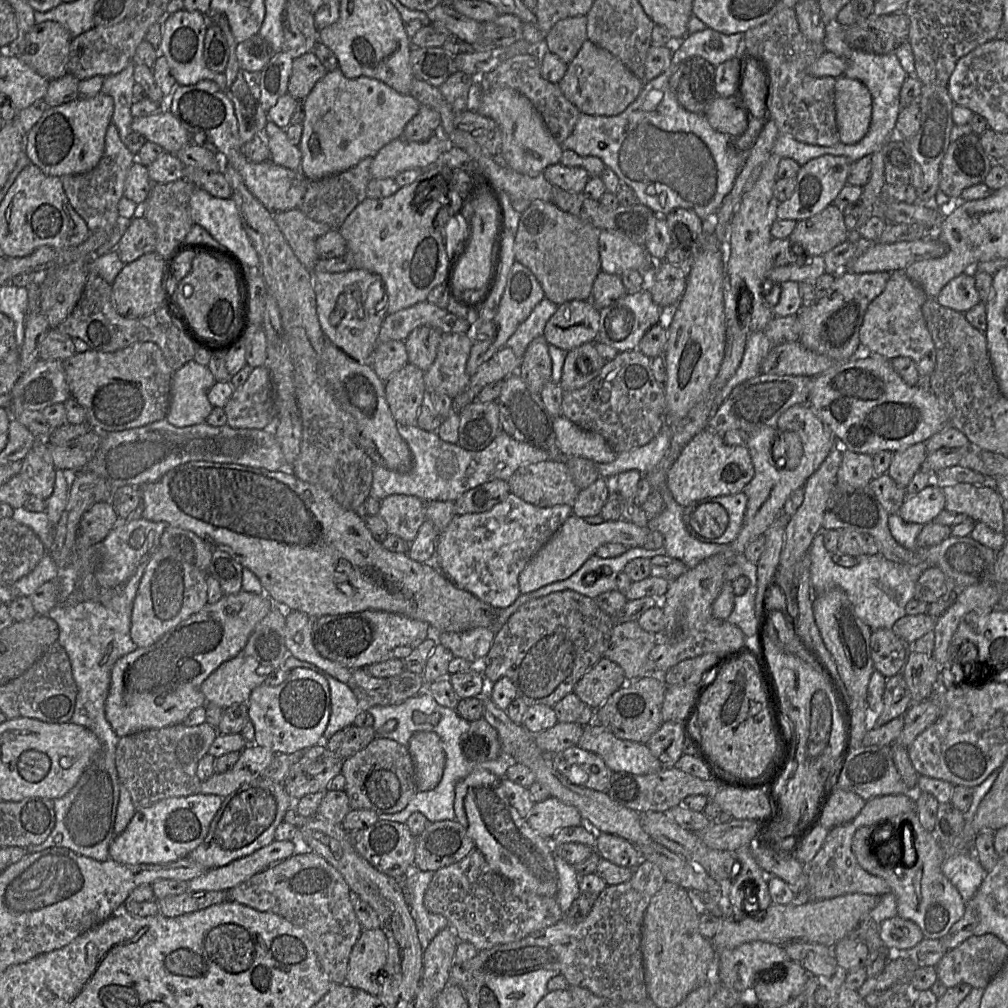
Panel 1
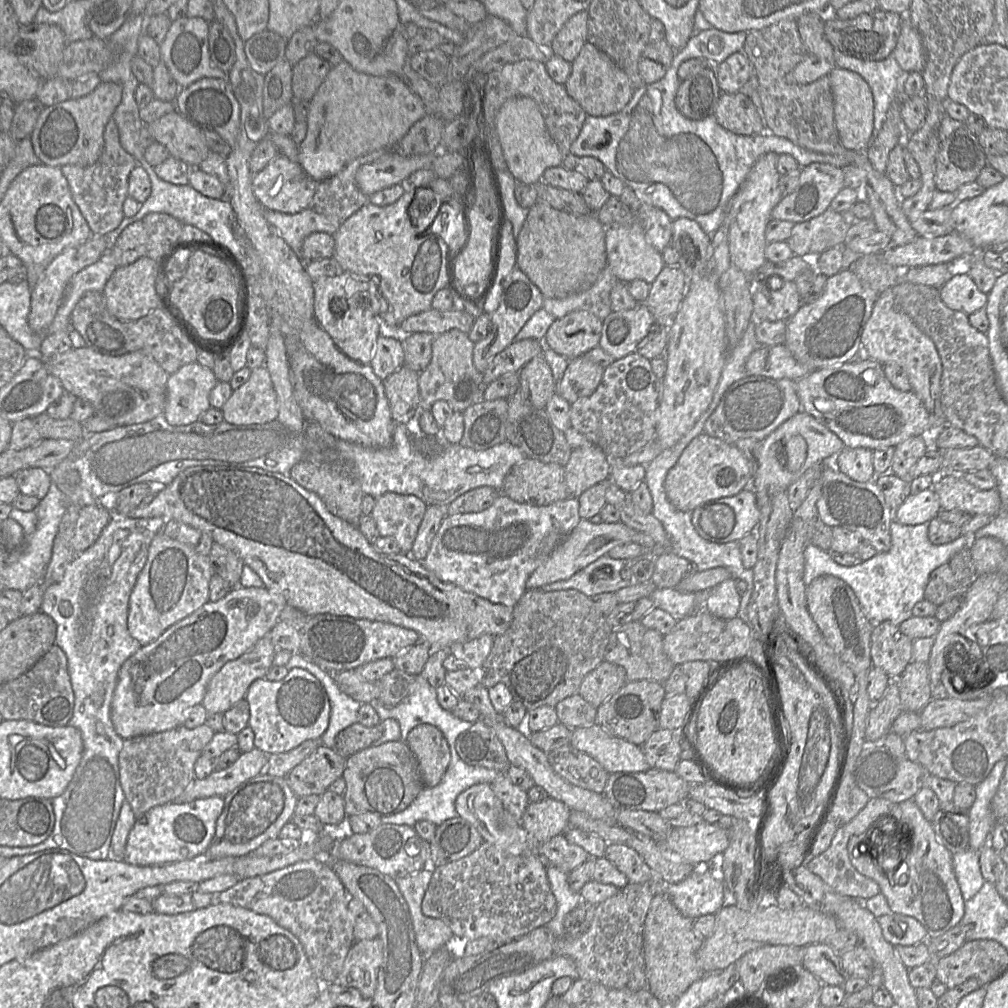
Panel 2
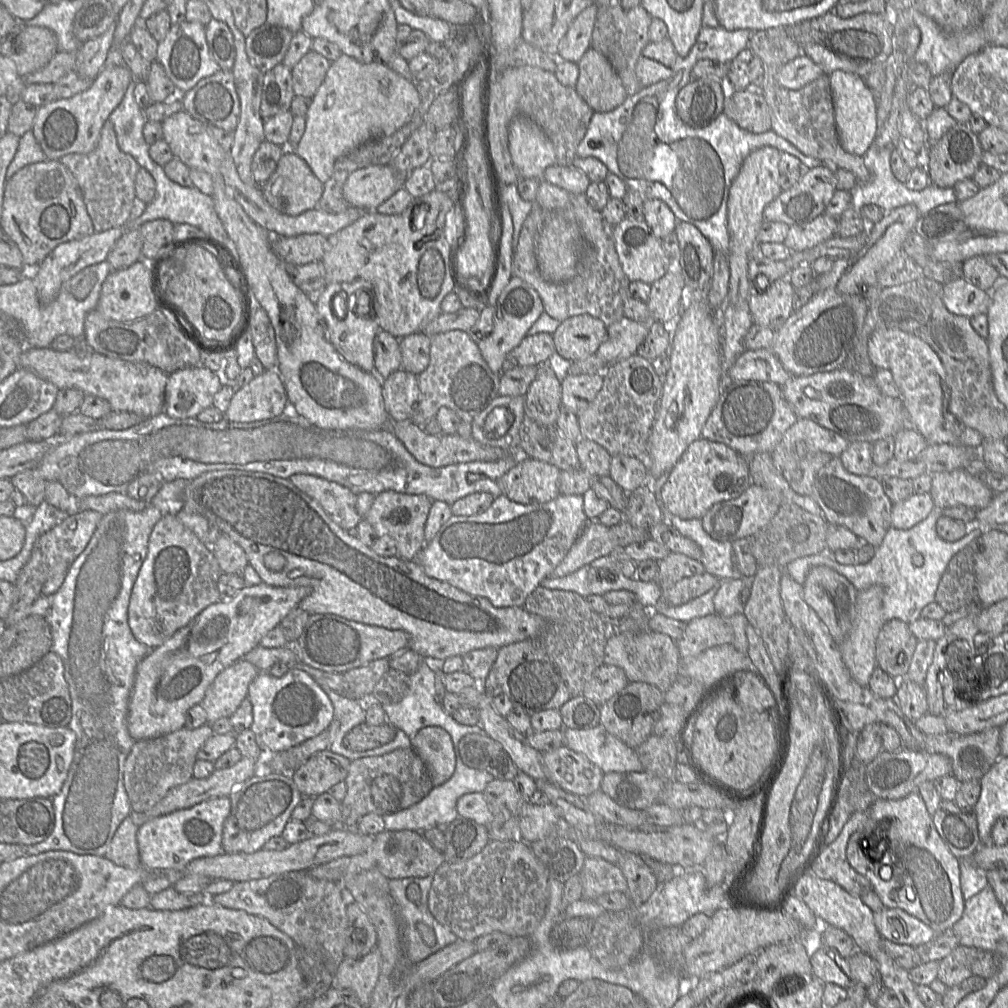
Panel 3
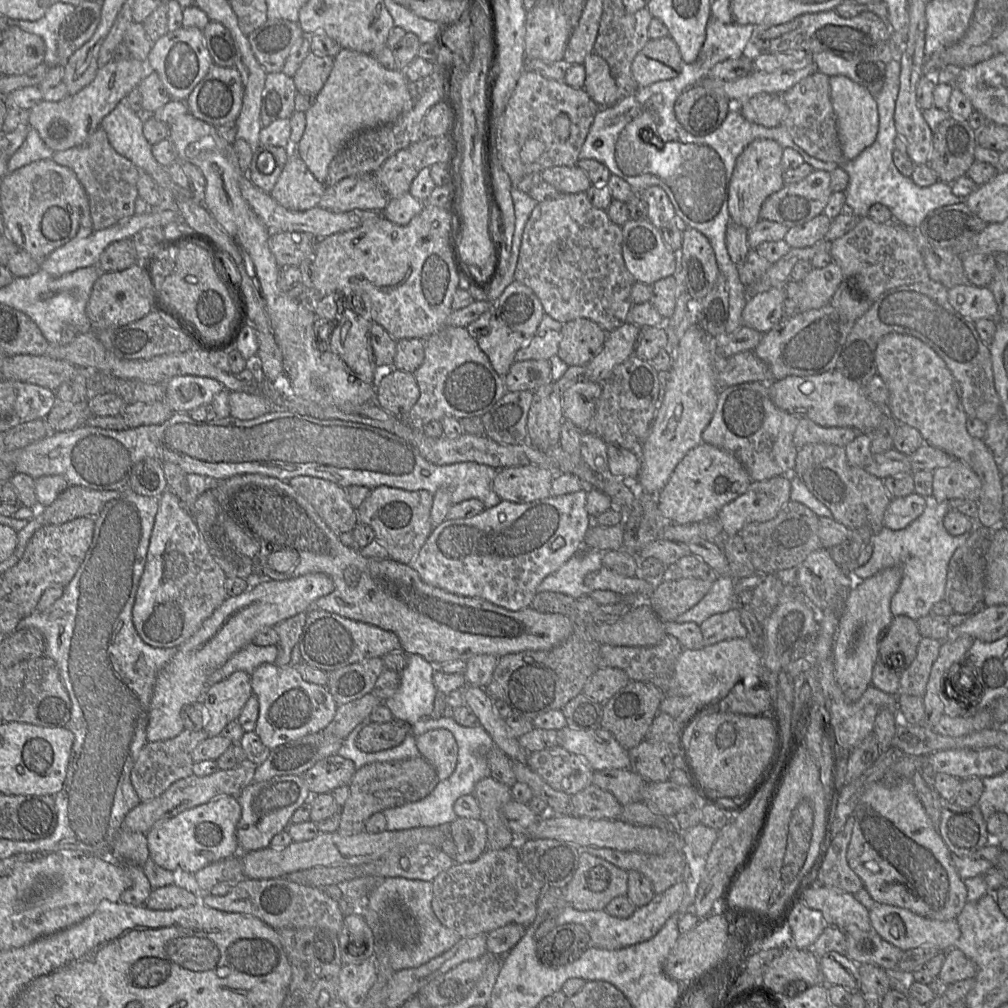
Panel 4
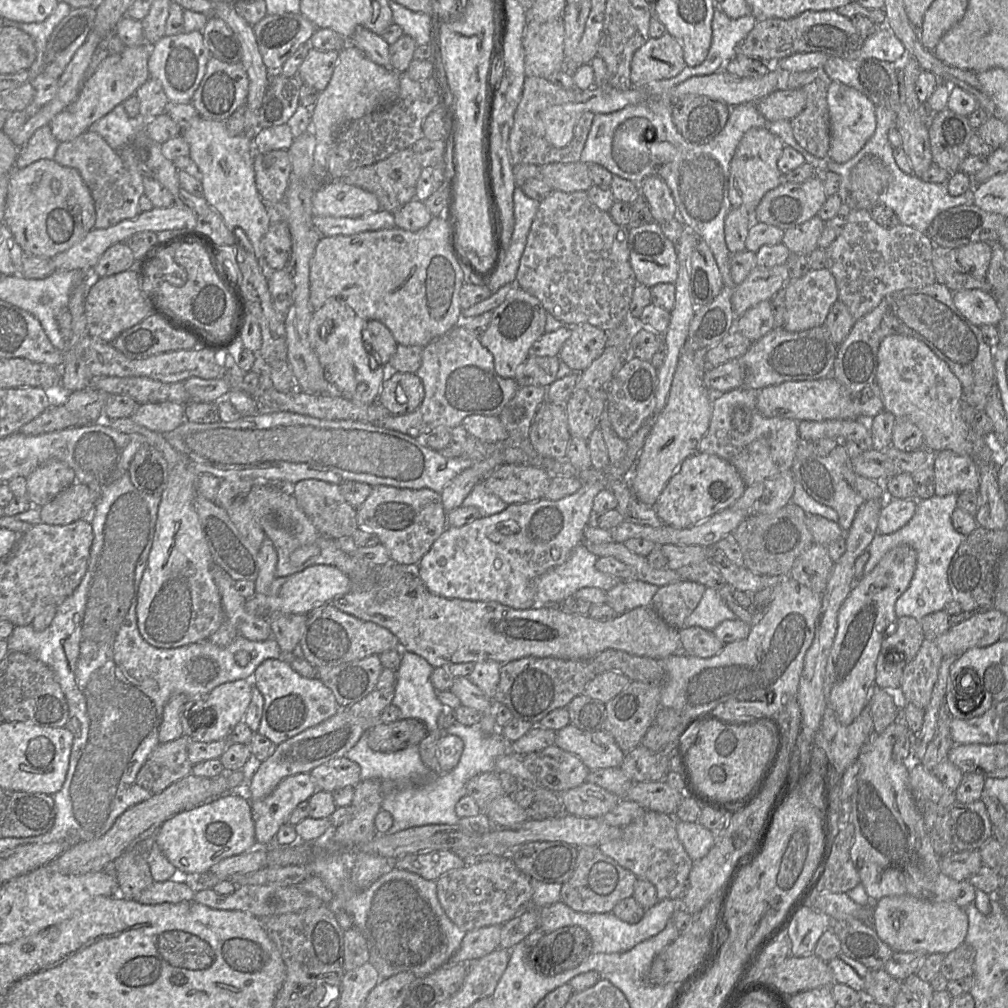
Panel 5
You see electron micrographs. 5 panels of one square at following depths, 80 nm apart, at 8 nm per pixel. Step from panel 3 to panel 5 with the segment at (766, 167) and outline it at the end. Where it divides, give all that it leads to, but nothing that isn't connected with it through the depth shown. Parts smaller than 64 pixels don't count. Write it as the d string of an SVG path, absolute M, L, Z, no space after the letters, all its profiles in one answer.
M751 128L744 134L742 139L740 140L740 142L736 148L736 151L734 153L734 156L730 162L730 176L729 176L729 200L730 200L730 203L731 203L732 207L745 207L748 210L748 212L752 213L752 222L753 222L753 213L754 213L756 207L758 206L758 204L760 203L760 201L762 200L763 196L770 190L778 187L783 181L784 175L780 172L780 170L778 168L778 160L780 159L780 157L782 155L784 147L785 147L785 145L784 145L783 141L778 136L772 134L767 129L765 129L765 128Z

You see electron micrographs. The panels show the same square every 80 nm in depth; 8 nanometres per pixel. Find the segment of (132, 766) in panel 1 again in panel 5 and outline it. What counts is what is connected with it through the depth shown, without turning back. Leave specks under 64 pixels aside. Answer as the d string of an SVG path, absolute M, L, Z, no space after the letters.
M182 735L176 740L160 743L139 770L137 784L156 795L189 775L193 766L188 758L191 742L190 736Z

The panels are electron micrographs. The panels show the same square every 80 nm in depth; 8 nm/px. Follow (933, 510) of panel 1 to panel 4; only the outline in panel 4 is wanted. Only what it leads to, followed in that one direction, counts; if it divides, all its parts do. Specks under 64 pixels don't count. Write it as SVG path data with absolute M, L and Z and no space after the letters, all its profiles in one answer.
M915 493L891 499L884 513L884 527L901 530L909 526L925 510L928 499Z

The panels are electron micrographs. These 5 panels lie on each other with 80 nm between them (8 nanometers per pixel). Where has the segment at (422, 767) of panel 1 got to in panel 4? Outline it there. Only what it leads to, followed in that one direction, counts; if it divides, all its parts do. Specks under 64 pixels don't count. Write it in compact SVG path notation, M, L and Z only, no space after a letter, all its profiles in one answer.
M430 730L416 738L416 745L420 755L435 768L440 780L452 775L457 764L458 747L450 731Z

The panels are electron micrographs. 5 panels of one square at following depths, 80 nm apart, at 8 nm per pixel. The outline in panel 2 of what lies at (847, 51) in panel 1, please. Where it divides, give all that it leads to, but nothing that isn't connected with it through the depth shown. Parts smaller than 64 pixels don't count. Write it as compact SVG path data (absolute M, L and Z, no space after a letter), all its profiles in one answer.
M833 49L836 67L859 74L871 88L874 99L874 126L869 145L877 138L889 106L895 98L902 77L907 74L891 54L884 60L869 61L855 58Z

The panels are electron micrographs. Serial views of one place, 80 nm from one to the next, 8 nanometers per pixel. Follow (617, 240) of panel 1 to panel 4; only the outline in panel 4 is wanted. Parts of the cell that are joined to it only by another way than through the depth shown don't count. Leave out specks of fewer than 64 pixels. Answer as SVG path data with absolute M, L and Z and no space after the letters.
M629 219L622 226L622 254L628 271L635 281L646 285L653 285L656 281L672 276L676 270L677 254L665 243L661 229L655 227L647 219Z

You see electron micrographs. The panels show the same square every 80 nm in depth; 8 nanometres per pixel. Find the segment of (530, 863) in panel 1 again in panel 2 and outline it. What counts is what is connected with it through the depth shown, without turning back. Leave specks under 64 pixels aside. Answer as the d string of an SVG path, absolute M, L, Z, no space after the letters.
M488 783L471 786L458 795L455 801L458 816L473 825L481 835L483 842L490 843L511 855L538 855L538 845L526 830L503 807Z

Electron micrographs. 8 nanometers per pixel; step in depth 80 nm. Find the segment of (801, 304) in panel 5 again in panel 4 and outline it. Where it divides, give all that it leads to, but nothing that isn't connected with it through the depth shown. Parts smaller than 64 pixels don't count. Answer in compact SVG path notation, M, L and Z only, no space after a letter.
M833 261L825 268L813 268L800 283L798 312L819 309L830 304L837 288L843 281L842 271Z

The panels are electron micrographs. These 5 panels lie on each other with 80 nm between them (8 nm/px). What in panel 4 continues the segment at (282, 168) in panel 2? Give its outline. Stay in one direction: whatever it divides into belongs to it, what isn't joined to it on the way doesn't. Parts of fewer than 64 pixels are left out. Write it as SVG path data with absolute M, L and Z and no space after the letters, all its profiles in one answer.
M291 152L270 195L288 210L305 211L318 206L325 188L305 162Z

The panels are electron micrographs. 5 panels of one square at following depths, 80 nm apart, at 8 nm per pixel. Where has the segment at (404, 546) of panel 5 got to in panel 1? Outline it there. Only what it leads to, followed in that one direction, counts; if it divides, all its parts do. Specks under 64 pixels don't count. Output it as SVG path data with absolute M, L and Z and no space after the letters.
M390 495L380 501L378 515L385 521L388 534L396 535L410 544L426 520L425 502L413 495Z

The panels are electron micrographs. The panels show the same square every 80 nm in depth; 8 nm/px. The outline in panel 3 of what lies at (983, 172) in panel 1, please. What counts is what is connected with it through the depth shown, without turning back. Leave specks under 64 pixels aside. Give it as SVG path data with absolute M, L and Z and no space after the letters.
M957 123L930 148L927 172L931 183L954 188L964 179L972 179L982 164L983 149L978 136L967 123Z

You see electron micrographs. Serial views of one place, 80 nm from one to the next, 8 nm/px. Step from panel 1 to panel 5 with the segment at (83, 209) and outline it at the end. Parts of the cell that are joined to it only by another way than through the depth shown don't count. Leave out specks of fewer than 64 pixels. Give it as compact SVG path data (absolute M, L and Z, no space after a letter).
M86 131L71 141L59 143L54 161L62 166L76 169L88 186L96 212L94 228L109 228L141 212L139 199L144 194L144 177L130 170L99 134Z

